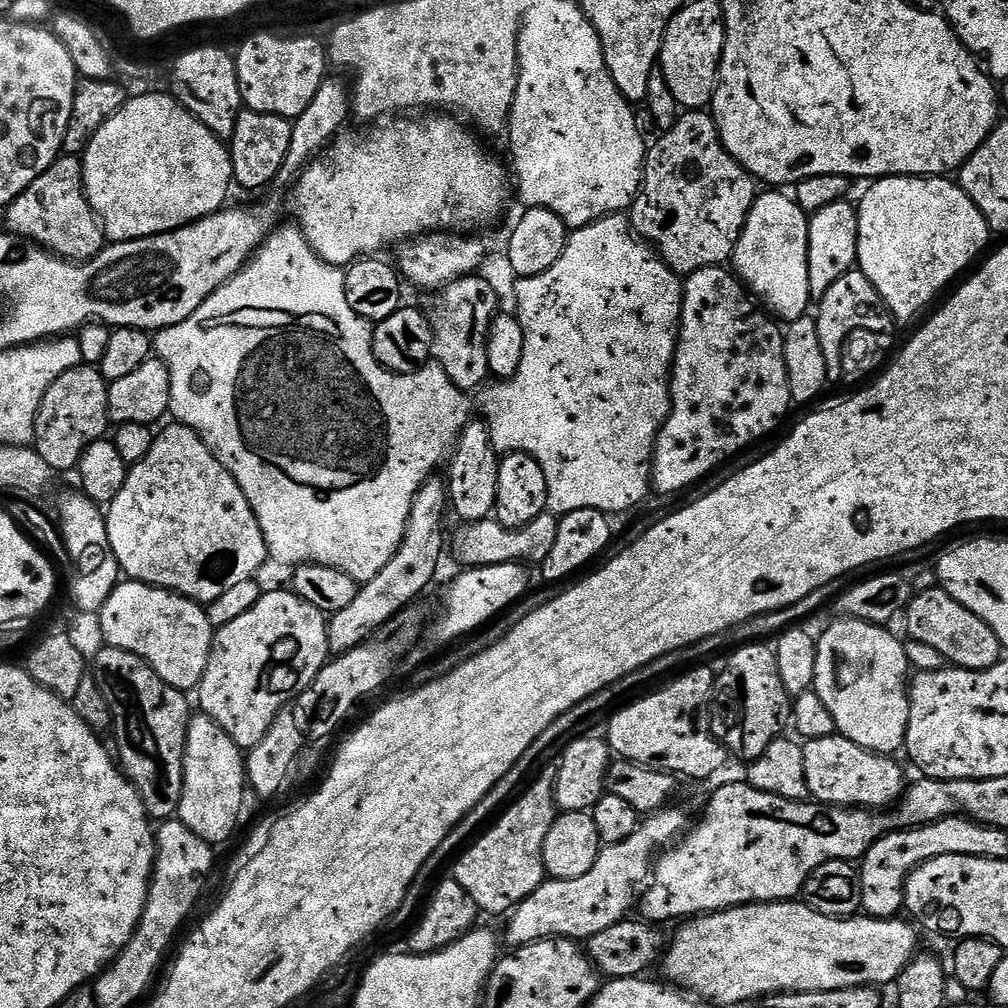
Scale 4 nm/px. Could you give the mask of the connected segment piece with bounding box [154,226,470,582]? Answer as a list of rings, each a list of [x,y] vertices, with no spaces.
[[[299,227],[280,228],[269,232],[267,240],[257,248],[255,255],[232,276],[214,294],[210,294],[178,326],[161,328],[154,336],[155,355],[168,368],[170,376],[170,398],[168,406],[179,423],[199,432],[202,442],[230,470],[238,482],[242,494],[250,502],[258,518],[258,526],[264,535],[269,557],[280,564],[295,566],[298,564],[321,564],[334,566],[342,574],[350,574],[357,582],[373,580],[390,562],[402,538],[412,500],[416,492],[429,479],[430,474],[449,455],[455,445],[456,437],[470,419],[468,413],[469,397],[455,388],[444,373],[444,367],[432,362],[427,366],[417,367],[411,372],[389,372],[376,361],[372,349],[372,328],[369,321],[354,314],[350,302],[346,302],[343,267],[328,264],[308,245]]]

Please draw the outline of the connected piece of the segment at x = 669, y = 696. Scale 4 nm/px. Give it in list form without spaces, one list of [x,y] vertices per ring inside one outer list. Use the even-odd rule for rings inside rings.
[[[696,668],[673,684],[660,688],[623,705],[611,713],[606,739],[609,749],[619,759],[646,764],[677,777],[689,776],[704,780],[712,776],[727,760],[730,753],[715,736],[696,725],[696,711],[709,703],[714,691],[713,669]],[[680,775],[680,776],[679,776]]]

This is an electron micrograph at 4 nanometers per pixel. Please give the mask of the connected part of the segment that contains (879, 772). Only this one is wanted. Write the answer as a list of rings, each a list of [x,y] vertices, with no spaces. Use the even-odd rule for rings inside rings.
[[[839,734],[809,740],[803,750],[808,795],[813,801],[841,808],[884,810],[901,799],[906,779],[891,755],[866,750]]]

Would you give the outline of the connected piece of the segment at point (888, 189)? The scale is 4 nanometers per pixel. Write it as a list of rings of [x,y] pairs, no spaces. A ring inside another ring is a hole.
[[[882,176],[868,188],[868,193],[861,198],[858,203],[858,234],[856,235],[856,264],[858,271],[866,274],[866,278],[870,278],[870,282],[874,286],[874,290],[878,290],[878,294],[884,300],[884,305],[888,311],[892,313],[892,319],[897,325],[908,324],[984,247],[988,244],[988,236],[990,237],[990,229],[984,220],[983,214],[978,210],[978,206],[974,206],[972,199],[960,189],[959,183],[948,181],[944,176]]]

